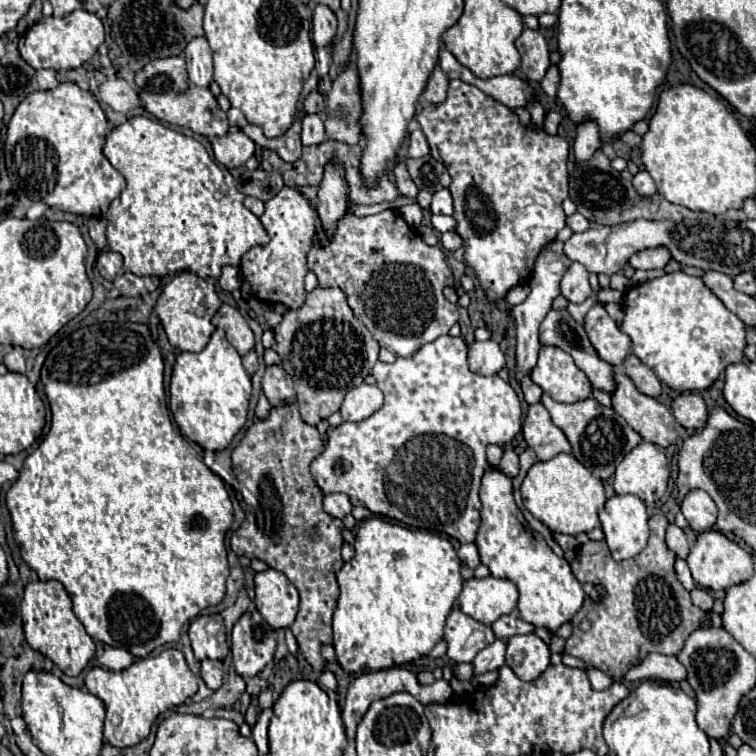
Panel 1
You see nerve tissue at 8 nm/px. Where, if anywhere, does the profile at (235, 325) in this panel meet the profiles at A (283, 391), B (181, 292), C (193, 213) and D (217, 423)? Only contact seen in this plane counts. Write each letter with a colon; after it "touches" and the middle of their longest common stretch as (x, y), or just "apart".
A: apart
B: touches (213, 316)
C: apart
D: touches (229, 341)

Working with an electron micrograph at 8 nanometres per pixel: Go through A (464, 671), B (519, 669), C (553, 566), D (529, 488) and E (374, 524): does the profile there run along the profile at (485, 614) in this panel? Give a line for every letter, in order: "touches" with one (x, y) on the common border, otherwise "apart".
A: apart
B: apart
C: touches (513, 583)
D: apart
E: touches (459, 592)

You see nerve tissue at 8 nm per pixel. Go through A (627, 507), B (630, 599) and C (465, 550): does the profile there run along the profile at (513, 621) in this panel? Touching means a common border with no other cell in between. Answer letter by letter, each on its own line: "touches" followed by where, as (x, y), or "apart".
A: apart
B: apart
C: apart

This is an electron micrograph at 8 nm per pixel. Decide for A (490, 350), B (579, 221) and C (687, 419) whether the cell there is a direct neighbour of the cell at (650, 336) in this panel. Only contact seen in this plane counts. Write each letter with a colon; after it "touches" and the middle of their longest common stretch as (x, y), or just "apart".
A: apart
B: apart
C: touches (687, 391)

